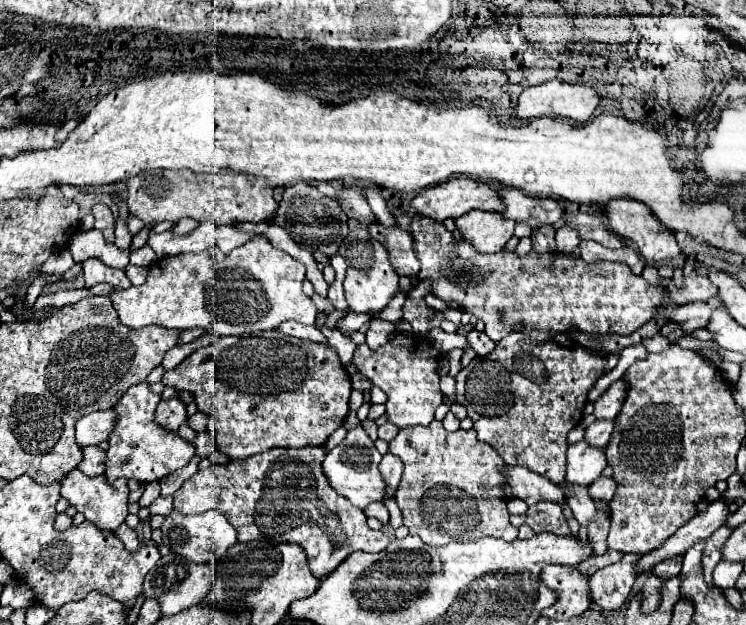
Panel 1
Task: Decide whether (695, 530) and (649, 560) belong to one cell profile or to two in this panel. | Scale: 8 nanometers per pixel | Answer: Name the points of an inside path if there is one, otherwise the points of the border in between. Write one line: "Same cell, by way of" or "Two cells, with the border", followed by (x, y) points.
Same cell, by way of (666, 553)

